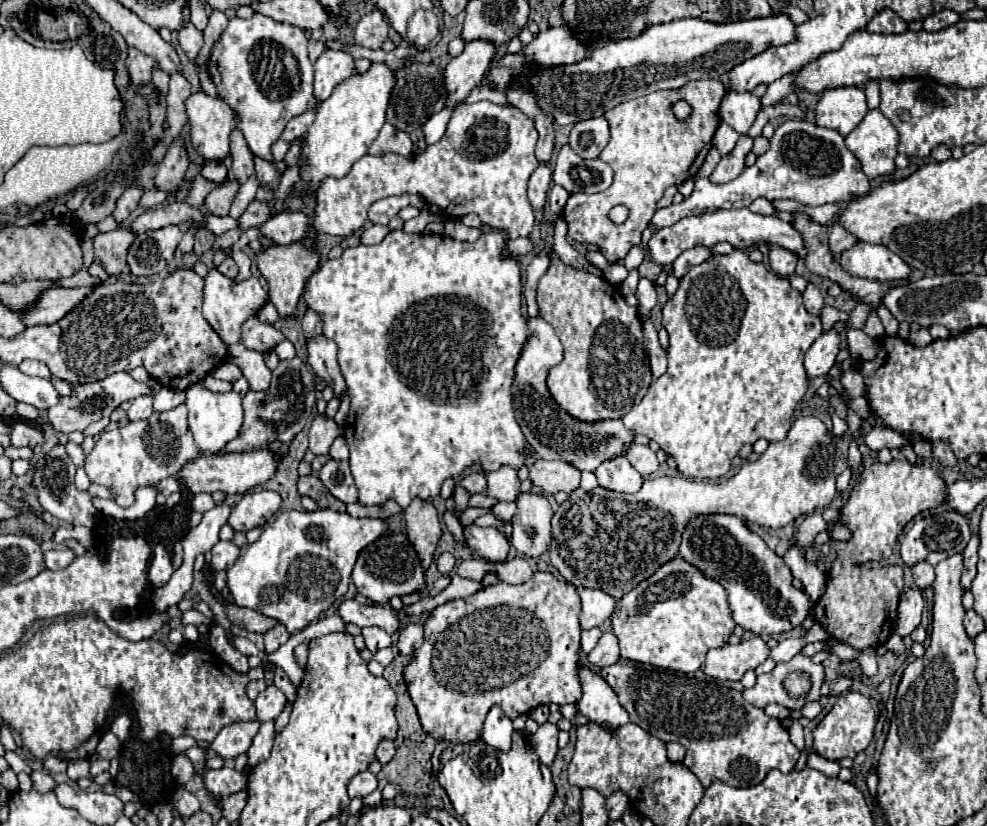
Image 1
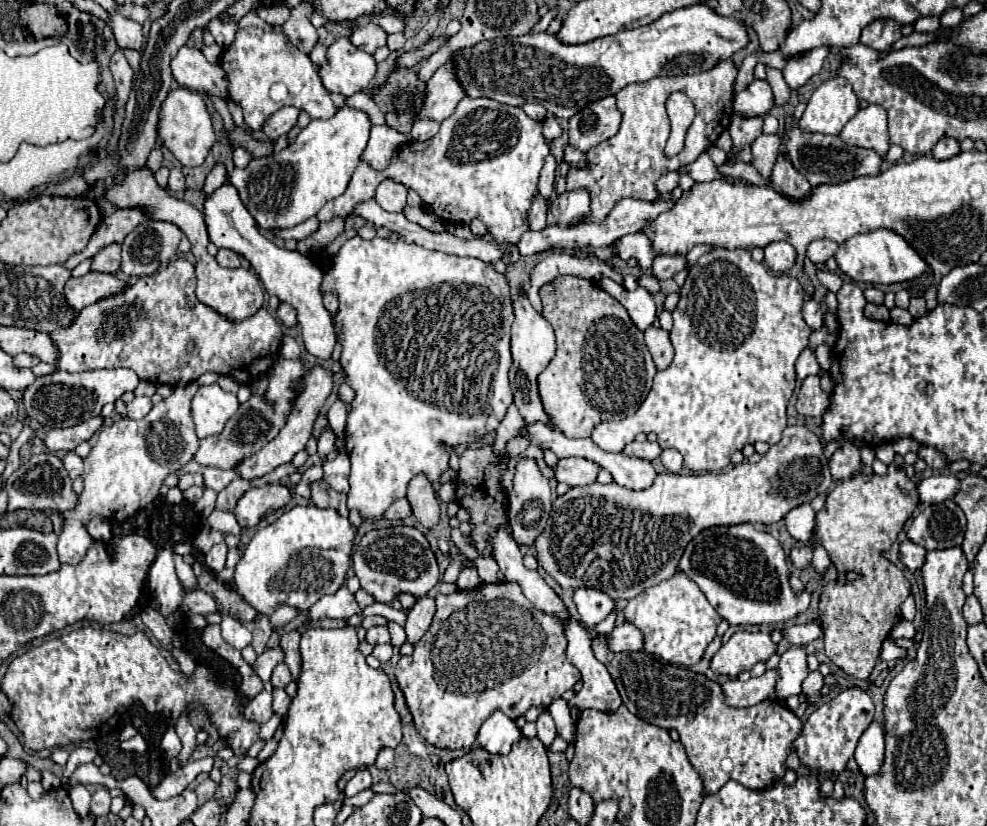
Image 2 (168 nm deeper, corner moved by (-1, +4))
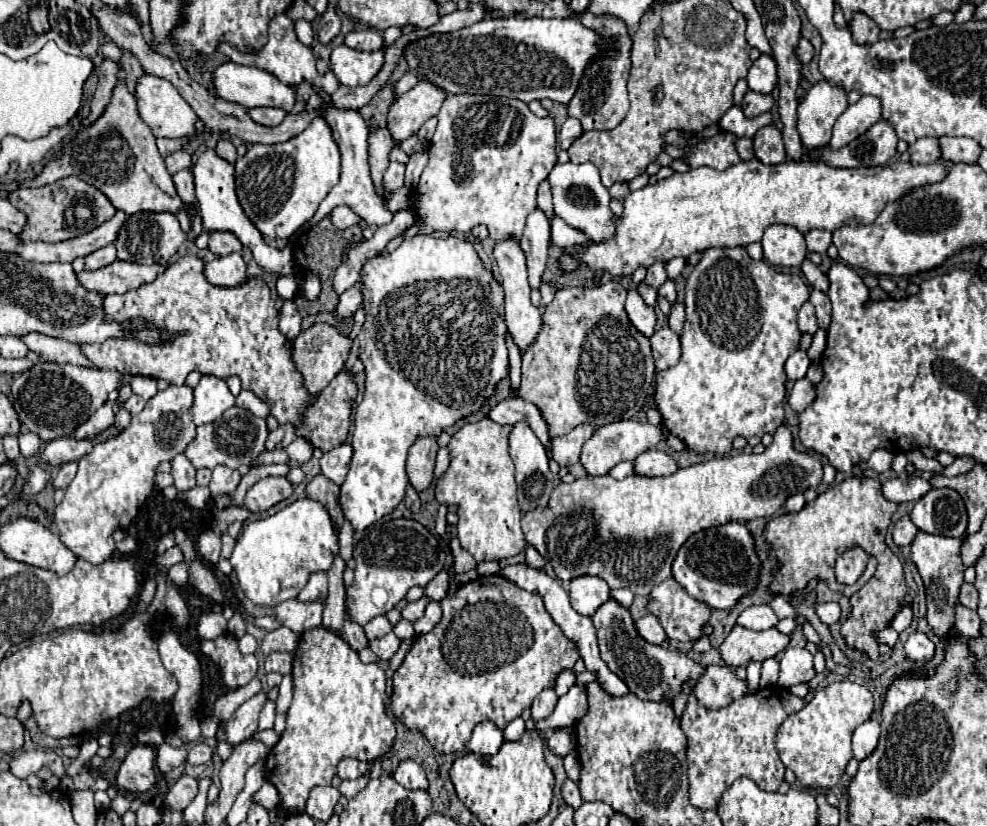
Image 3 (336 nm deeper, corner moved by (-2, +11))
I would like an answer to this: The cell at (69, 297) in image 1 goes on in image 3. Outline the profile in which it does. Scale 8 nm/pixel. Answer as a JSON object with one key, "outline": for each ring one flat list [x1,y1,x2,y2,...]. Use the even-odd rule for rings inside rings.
{"outline":[[114,261,108,267,96,271,78,273,80,283,90,291,108,295,108,293,126,293,138,289,146,283,152,283,160,273,164,273,164,265,138,265,130,261]]}

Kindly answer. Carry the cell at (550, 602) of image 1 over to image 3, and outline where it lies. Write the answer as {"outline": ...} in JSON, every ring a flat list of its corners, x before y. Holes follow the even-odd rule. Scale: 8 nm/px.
{"outline":[[490,575,490,577,478,577,476,581,470,581,462,587,458,587,458,593,456,597,452,599,444,599,442,603,442,609,444,609,444,615,442,615,442,621,426,635,416,635,414,637,414,643,410,647,410,651,406,653,402,665,396,669,394,673,394,679,392,679,392,711,394,715,398,717,400,723,404,723,404,727,412,729,412,731,420,731,428,741,430,745,438,751,438,753,456,753,456,751,462,751,464,745,468,743,470,735,472,735,472,729,478,725,478,723,484,723,484,721,492,721,496,723,498,729,504,729,512,719,520,717,524,709,528,709,534,701,534,697,544,689,544,687,554,687,556,683,556,675,562,671,562,669,568,669,568,667,574,667,574,663,578,661,580,653,578,653,578,647,574,641,570,641,562,629,554,623,554,619,550,617,550,613,546,611,544,607,544,601,538,593,528,593,524,589,520,589,518,585,514,585,512,581,506,581,502,575]]}

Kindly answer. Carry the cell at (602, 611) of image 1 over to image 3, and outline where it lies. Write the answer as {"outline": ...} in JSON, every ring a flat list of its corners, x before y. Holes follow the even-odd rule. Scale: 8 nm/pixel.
{"outline":[[580,575,570,581,570,603,580,615,592,615,608,595,610,587,600,577]]}

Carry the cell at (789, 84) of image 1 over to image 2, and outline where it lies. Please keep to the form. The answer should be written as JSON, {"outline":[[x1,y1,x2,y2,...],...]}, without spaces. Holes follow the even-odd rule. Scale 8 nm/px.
{"outline":[[817,48,807,54,791,58,783,68,783,78,785,78,787,86,791,90,799,90,801,86,805,86,815,74,819,74,827,54,829,54,827,48]]}

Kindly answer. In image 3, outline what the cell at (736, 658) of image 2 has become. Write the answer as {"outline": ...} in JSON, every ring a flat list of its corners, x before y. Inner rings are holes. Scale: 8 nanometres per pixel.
{"outline":[[740,625,732,627,720,645,724,663,732,669,746,667,750,661,764,661,776,657,790,643,790,635,780,633,776,627,768,631,750,631]]}

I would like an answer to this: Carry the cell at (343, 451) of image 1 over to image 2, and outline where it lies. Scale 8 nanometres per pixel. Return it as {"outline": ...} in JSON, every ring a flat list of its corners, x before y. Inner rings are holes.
{"outline":[[323,428,321,430,321,436,319,436,319,456,327,456,329,452,341,452,337,446,335,446,335,442,337,442,337,436,329,430,329,428]]}

